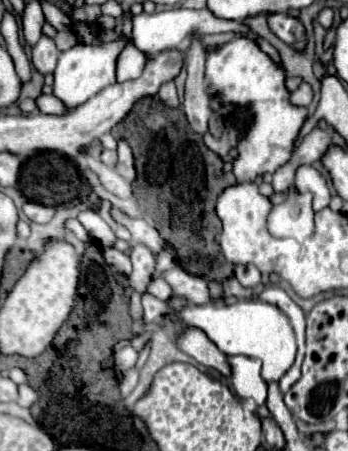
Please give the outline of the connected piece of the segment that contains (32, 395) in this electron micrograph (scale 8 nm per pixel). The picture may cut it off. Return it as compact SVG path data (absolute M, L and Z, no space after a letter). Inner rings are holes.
M27 383L25 385L19 385L19 405L21 407L31 407L33 403L37 403L39 399L39 393L35 389L31 389Z

